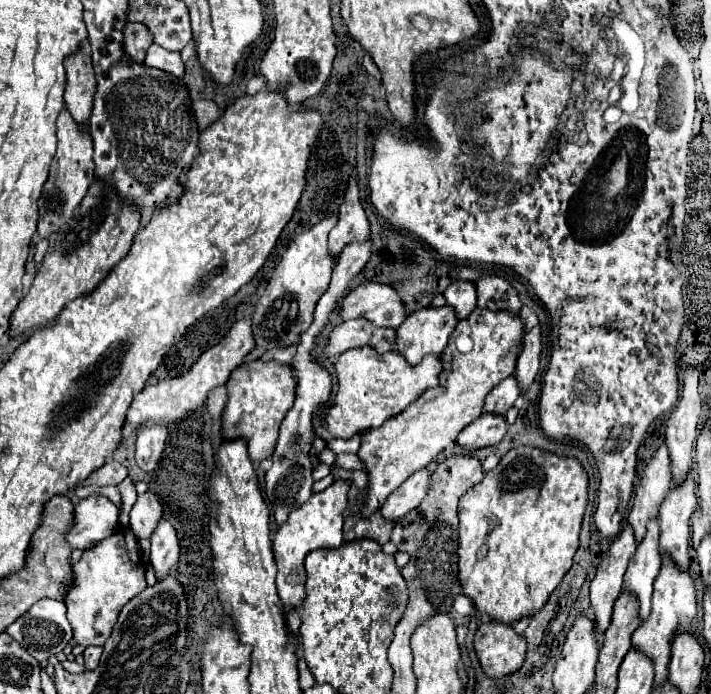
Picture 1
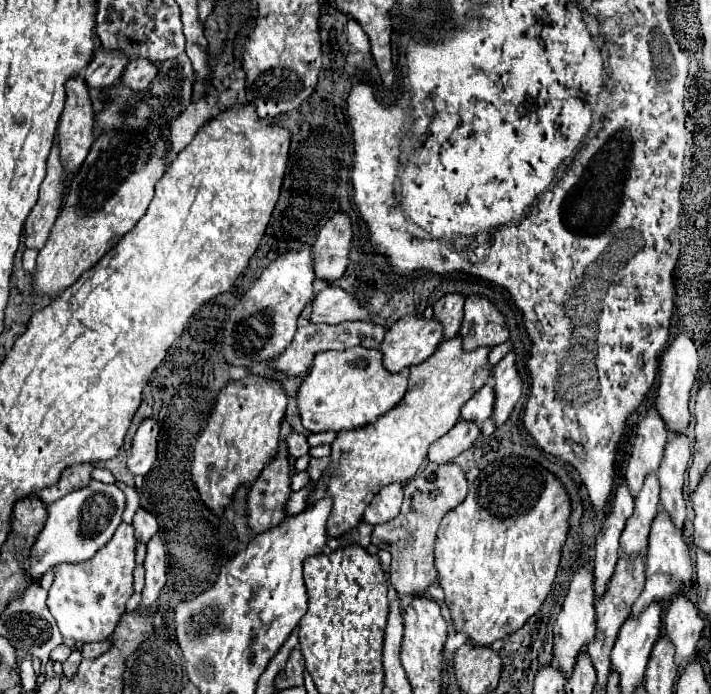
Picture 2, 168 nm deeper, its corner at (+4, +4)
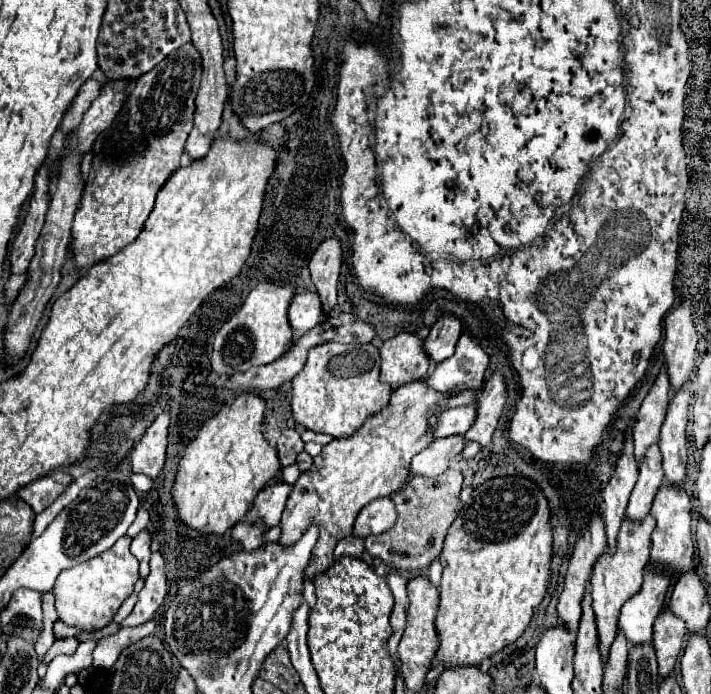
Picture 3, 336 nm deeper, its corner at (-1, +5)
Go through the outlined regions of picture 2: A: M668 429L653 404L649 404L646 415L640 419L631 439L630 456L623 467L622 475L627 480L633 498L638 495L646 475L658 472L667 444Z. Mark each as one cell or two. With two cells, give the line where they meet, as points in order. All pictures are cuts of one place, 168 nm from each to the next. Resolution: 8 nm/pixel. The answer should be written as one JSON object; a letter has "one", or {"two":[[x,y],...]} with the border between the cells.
{"A":"one"}

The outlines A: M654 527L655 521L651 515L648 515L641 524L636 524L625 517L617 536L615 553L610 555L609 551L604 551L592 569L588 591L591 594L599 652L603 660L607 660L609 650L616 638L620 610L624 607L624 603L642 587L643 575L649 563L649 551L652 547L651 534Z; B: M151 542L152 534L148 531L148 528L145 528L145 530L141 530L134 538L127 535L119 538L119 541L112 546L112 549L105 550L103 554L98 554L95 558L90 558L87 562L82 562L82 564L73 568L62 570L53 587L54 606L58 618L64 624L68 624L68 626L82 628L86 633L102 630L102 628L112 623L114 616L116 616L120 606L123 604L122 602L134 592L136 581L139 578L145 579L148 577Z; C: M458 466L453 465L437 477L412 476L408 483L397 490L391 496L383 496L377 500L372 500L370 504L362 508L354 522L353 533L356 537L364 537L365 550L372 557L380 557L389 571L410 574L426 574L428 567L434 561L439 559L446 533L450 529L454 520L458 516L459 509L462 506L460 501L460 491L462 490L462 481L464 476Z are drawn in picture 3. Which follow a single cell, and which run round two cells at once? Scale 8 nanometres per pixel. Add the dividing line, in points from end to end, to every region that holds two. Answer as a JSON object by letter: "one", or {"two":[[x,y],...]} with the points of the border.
{"A":"one","B":{"two":[[132,538],[129,549],[138,561],[140,577]]},"C":{"two":[[391,496],[397,513],[396,521],[388,529],[380,533],[368,535],[365,539]]}}

